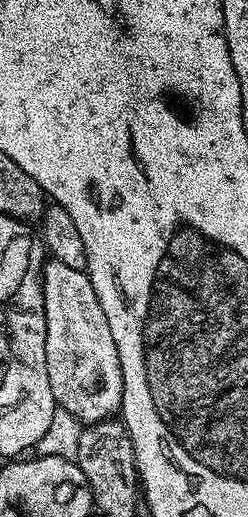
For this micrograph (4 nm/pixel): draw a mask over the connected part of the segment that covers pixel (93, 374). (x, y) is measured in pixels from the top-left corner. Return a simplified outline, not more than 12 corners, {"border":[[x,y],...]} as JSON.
{"border":[[41,269],[47,375],[82,424],[114,417],[123,374],[88,273]]}

